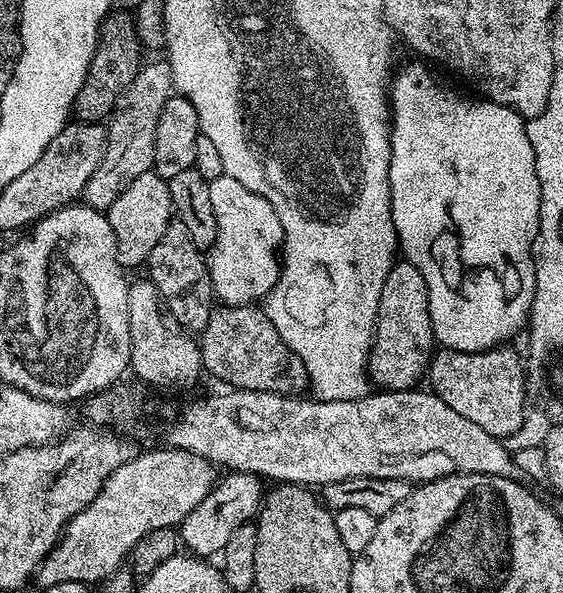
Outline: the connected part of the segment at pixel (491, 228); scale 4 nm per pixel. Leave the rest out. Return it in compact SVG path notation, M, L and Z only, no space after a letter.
M422 61L410 63L402 72L395 74L388 91L390 105L390 212L392 225L398 234L398 245L405 262L420 269L420 277L428 285L428 305L432 317L435 340L447 351L476 353L489 351L510 341L510 338L527 326L534 299L533 239L537 235L540 217L540 177L536 177L536 153L532 153L532 141L528 141L526 123L511 107L491 103L482 97L477 101L478 111L470 111L470 103L461 99L454 91L449 91Z

